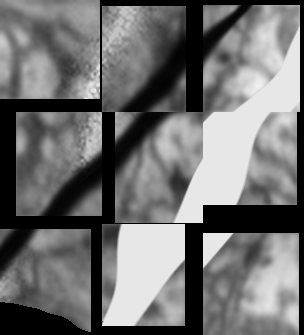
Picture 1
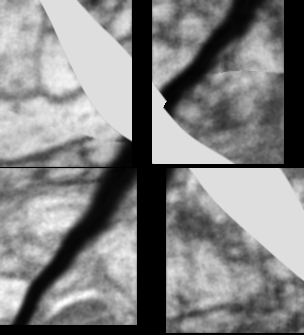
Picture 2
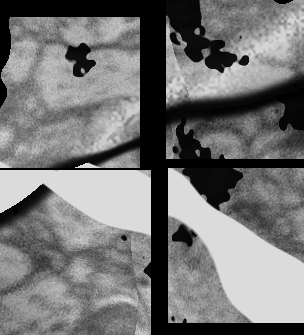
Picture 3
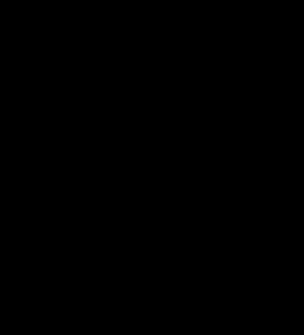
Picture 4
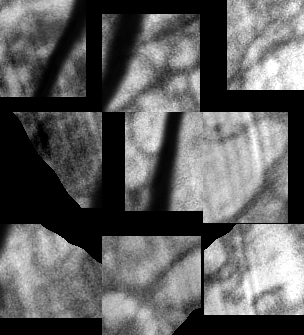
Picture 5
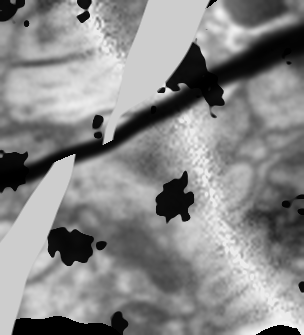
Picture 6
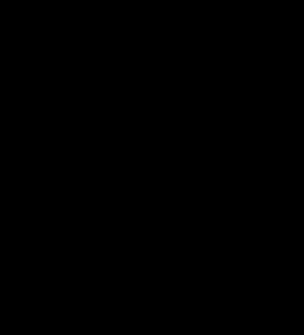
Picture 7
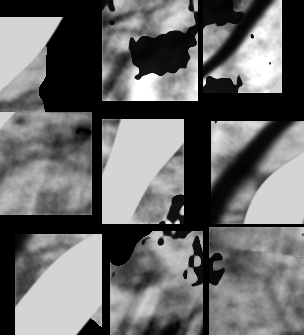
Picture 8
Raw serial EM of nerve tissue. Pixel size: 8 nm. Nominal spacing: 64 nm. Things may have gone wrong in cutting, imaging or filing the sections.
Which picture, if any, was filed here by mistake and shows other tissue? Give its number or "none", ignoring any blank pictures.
none

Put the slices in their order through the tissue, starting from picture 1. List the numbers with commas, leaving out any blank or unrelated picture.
1, 8, 5, 2, 3, 6

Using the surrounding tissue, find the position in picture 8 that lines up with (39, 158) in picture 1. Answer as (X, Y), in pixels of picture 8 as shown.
(116, 55)

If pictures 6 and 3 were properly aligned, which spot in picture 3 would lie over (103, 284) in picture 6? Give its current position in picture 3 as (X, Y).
(78, 291)

